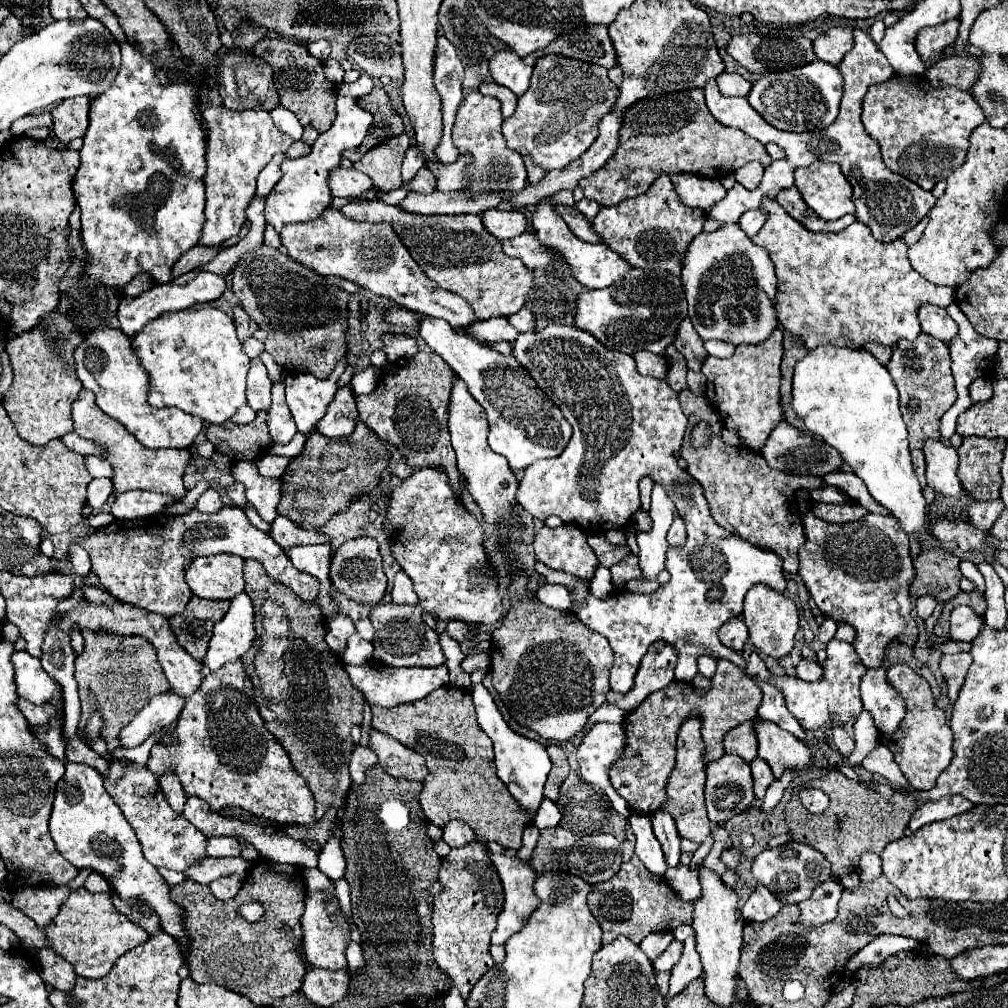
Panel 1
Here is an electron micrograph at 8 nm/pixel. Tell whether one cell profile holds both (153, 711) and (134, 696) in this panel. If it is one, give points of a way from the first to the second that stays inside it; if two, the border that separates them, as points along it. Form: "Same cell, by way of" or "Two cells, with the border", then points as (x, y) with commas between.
Two cells, with the border (121, 746), (118, 740), (120, 730), (130, 724), (136, 717), (136, 714), (154, 696), (170, 691)

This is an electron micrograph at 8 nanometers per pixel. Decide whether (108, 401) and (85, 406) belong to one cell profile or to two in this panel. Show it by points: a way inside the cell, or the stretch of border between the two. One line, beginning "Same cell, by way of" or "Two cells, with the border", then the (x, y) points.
Two cells, with the border (83, 387), (86, 387), (95, 394), (96, 404), (108, 416), (122, 423), (126, 430), (130, 431), (136, 437), (136, 440), (143, 444)

